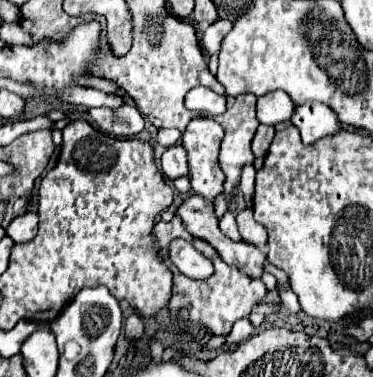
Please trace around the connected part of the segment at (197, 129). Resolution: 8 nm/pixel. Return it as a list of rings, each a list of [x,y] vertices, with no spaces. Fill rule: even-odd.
[[[206,117],[192,119],[182,135],[182,145],[188,153],[192,189],[208,201],[214,201],[216,195],[224,191],[224,171],[218,165],[222,137],[222,127]]]

